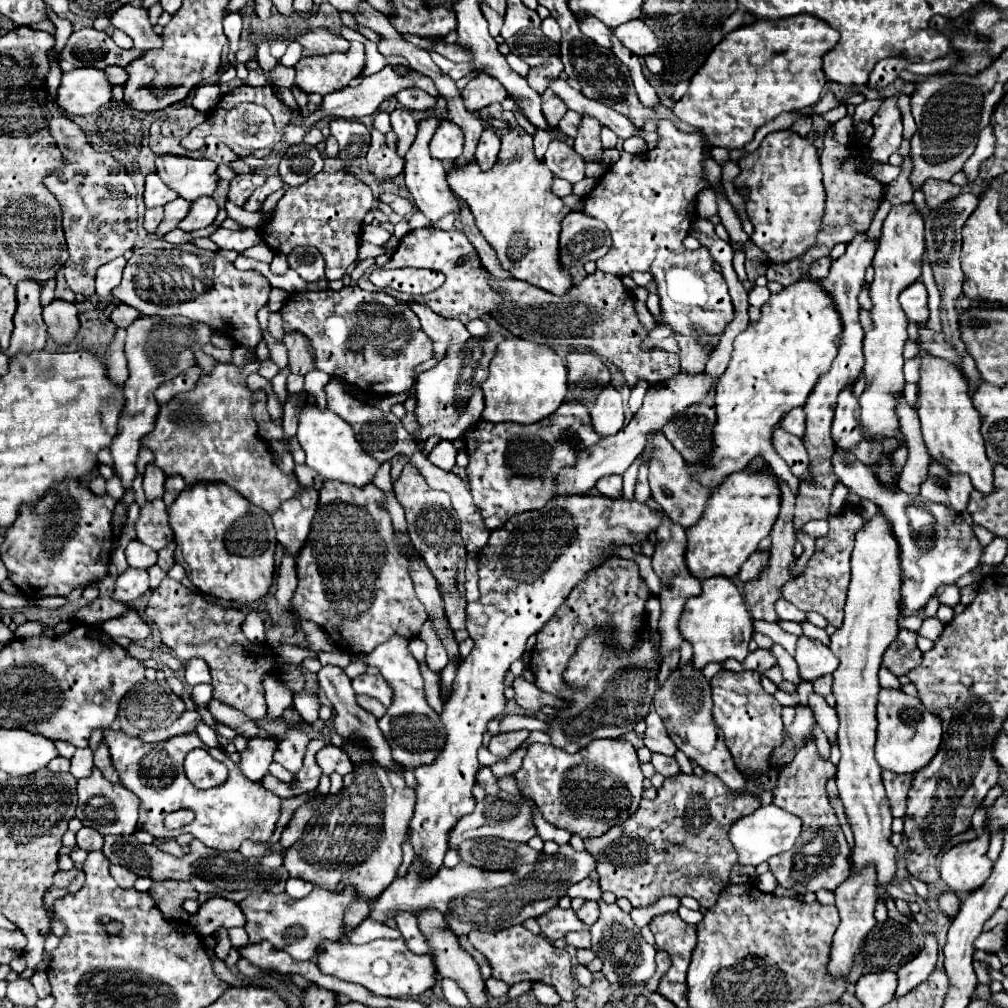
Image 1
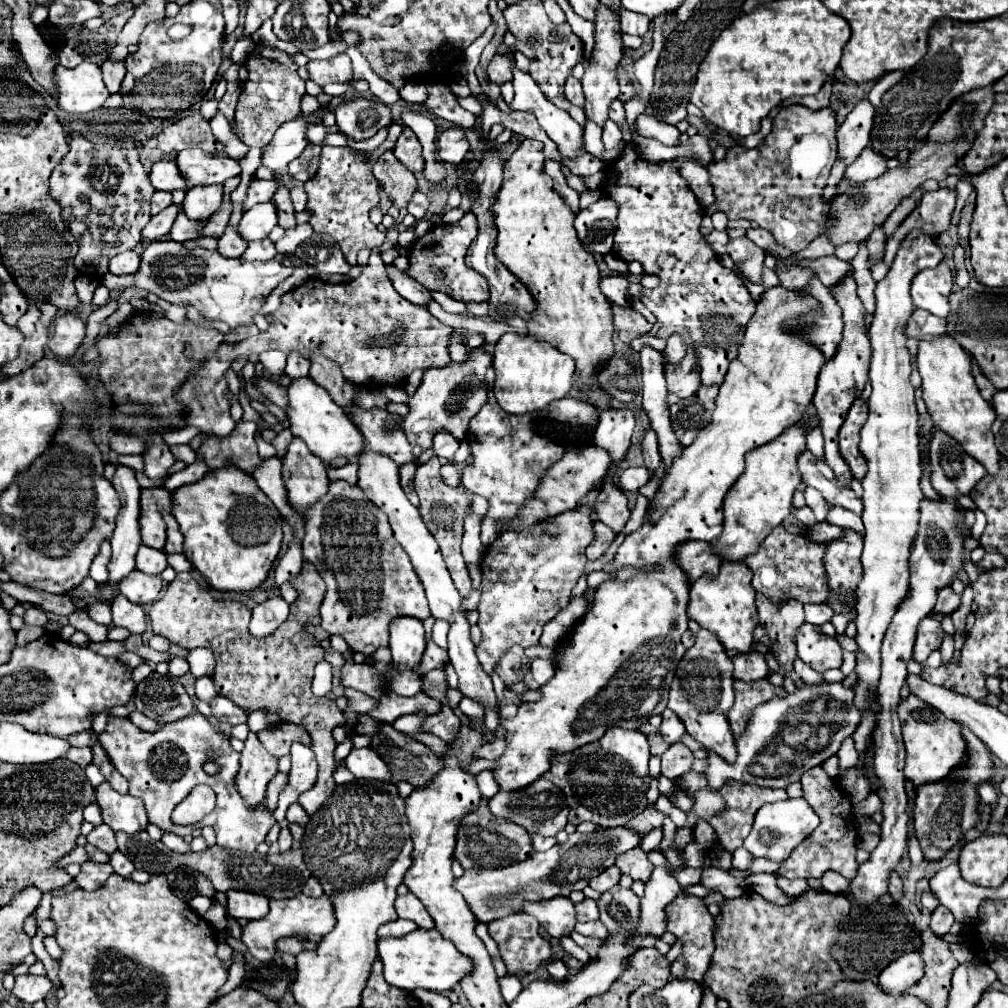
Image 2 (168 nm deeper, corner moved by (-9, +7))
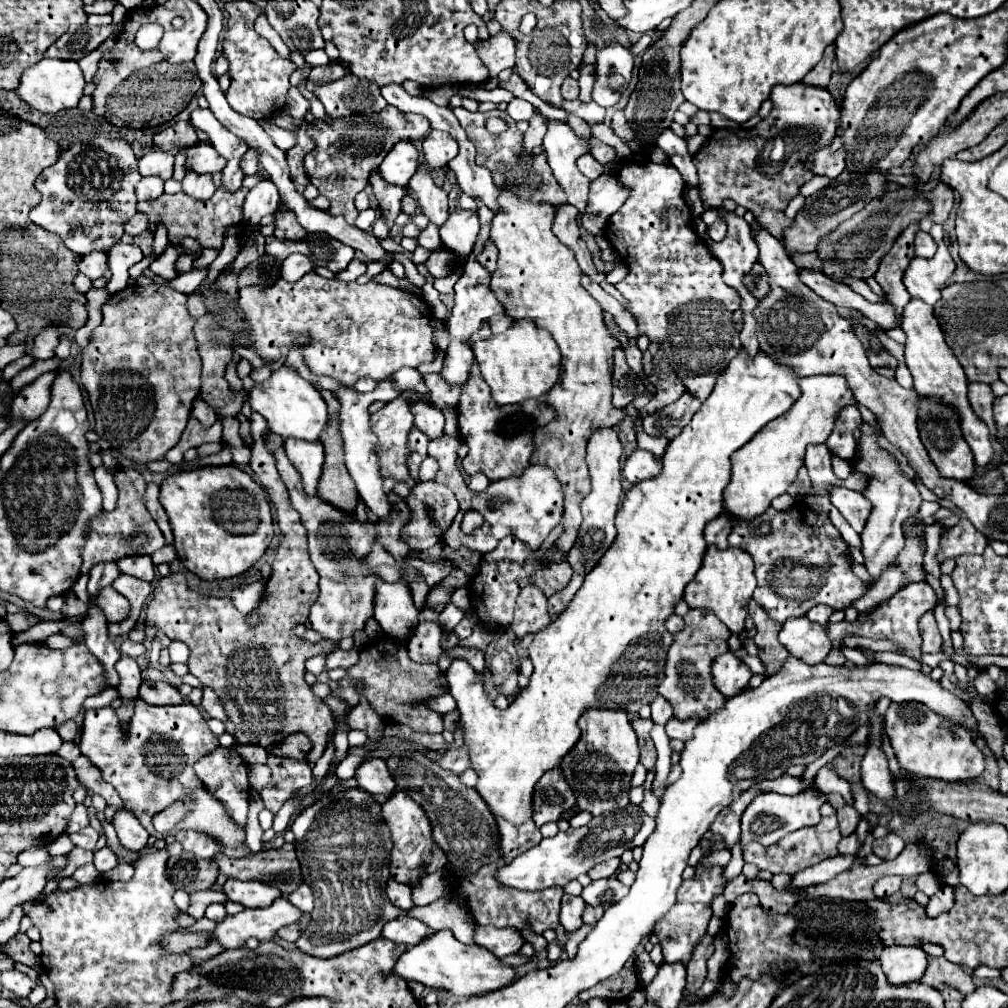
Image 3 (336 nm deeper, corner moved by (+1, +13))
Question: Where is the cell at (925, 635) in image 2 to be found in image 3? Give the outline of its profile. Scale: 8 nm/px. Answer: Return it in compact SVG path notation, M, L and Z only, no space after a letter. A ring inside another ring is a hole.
M927 611L921 619L919 619L919 631L921 631L921 651L923 653L939 653L941 651L941 635L939 635L939 629L937 629L937 621L935 621L935 615L933 611Z

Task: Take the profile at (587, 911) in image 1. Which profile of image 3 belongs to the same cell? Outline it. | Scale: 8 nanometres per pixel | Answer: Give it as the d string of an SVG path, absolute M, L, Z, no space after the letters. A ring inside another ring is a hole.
M571 895L563 897L561 925L565 927L565 931L577 931L583 925L583 921L581 921L583 909L585 909L585 901L581 897L571 897Z

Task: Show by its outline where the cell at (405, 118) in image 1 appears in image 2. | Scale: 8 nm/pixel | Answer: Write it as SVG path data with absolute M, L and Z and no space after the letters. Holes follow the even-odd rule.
M403 127L403 133L395 145L395 157L411 171L411 173L421 173L423 171L423 157L421 157L421 143L415 137L415 133L409 127Z

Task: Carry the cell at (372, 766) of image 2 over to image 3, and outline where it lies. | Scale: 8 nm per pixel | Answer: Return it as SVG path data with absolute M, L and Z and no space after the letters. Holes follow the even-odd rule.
M383 759L363 761L355 771L355 779L357 779L361 789L365 789L373 795L377 795L377 793L391 795L397 789L397 785L395 785L391 773L387 771L387 765Z

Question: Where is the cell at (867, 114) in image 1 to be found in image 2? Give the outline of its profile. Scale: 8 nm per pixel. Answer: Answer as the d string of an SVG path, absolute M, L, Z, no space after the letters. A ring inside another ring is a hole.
M861 101L837 129L837 141L839 141L837 155L843 159L845 165L851 165L857 159L857 155L869 145L873 113L875 107L869 101Z

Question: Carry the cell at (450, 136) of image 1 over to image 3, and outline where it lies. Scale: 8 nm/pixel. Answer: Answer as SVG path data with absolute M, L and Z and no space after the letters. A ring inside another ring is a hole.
M433 129L423 139L423 153L425 153L425 163L431 171L443 169L457 155L457 141L445 131Z

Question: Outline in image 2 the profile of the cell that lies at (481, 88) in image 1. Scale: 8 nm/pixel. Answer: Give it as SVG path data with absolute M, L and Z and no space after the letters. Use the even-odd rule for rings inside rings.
M513 53L509 55L495 55L487 67L487 75L493 83L503 85L513 79Z

